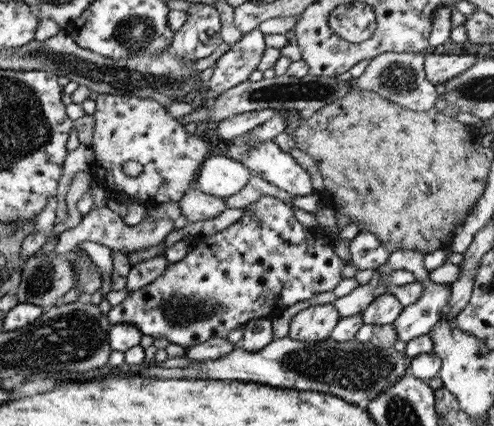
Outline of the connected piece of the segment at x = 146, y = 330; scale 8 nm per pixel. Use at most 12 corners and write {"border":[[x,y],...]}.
{"border":[[259,197],[109,309],[184,348],[329,294],[332,239]]}

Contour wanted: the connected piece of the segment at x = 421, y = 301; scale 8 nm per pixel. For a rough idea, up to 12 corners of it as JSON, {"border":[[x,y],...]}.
{"border":[[428,277],[421,296],[392,322],[406,343],[428,334],[451,296]]}

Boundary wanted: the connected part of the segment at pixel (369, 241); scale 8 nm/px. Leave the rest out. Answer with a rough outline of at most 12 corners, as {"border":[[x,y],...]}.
{"border":[[359,231],[348,240],[346,262],[374,270],[389,253],[376,236]]}

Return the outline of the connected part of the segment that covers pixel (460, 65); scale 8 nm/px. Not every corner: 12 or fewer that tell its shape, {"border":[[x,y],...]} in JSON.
{"border":[[434,52],[425,55],[425,79],[433,86],[461,74],[476,59]]}

